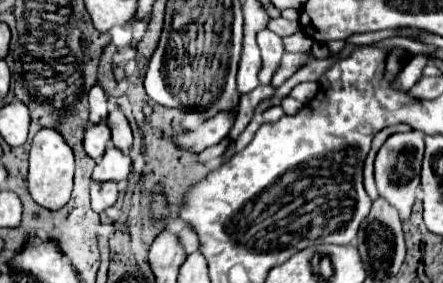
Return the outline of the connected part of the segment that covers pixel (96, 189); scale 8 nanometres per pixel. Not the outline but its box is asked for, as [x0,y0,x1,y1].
[91,182,119,212]

